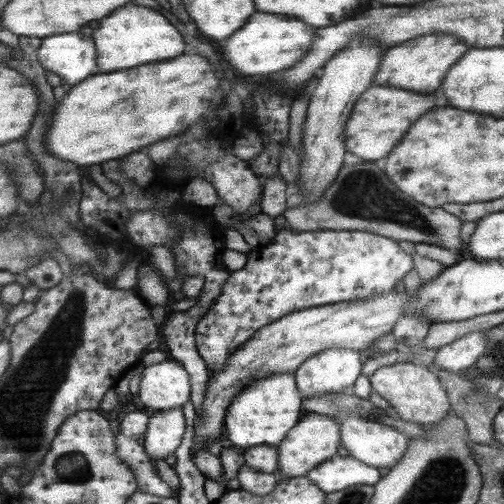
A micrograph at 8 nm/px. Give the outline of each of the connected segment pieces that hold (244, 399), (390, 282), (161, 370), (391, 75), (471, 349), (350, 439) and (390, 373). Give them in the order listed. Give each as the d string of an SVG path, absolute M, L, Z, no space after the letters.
M294 373L270 374L258 380L252 380L240 395L232 401L226 410L226 434L234 446L244 450L253 446L278 446L288 436L290 429L300 421L302 416L301 390L298 390Z
M276 230L273 240L247 255L246 266L231 272L221 296L201 318L197 347L202 359L216 374L226 358L258 330L287 314L314 306L364 301L392 293L396 282L415 269L415 262L400 250L398 240L386 235L346 230L310 232Z
M164 360L146 367L141 374L138 396L142 406L167 411L182 408L191 401L192 379L185 367L176 361Z
M430 34L430 36L422 36L414 42L402 42L402 46L396 45L385 50L381 59L381 68L378 69L373 84L394 86L394 88L416 92L416 94L432 94L434 90L440 88L450 66L456 64L458 58L461 60L468 48L470 46L466 46L464 42L460 42L458 38L448 36L448 34Z
M487 330L470 332L454 342L445 344L436 349L433 368L440 367L454 374L470 368L478 356L486 352Z
M348 413L338 416L341 427L342 446L350 452L355 459L366 463L366 465L378 467L386 472L398 464L405 456L406 449L409 448L410 439L400 431L385 423L368 421L360 417L358 413Z
M398 361L393 365L380 367L369 381L375 392L381 395L404 421L430 429L451 414L452 404L444 384L431 368L421 363Z

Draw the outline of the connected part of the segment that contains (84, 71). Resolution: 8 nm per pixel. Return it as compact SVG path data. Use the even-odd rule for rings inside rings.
M80 32L45 38L40 48L40 60L68 84L80 84L82 80L102 72L98 66L98 48L94 38Z

